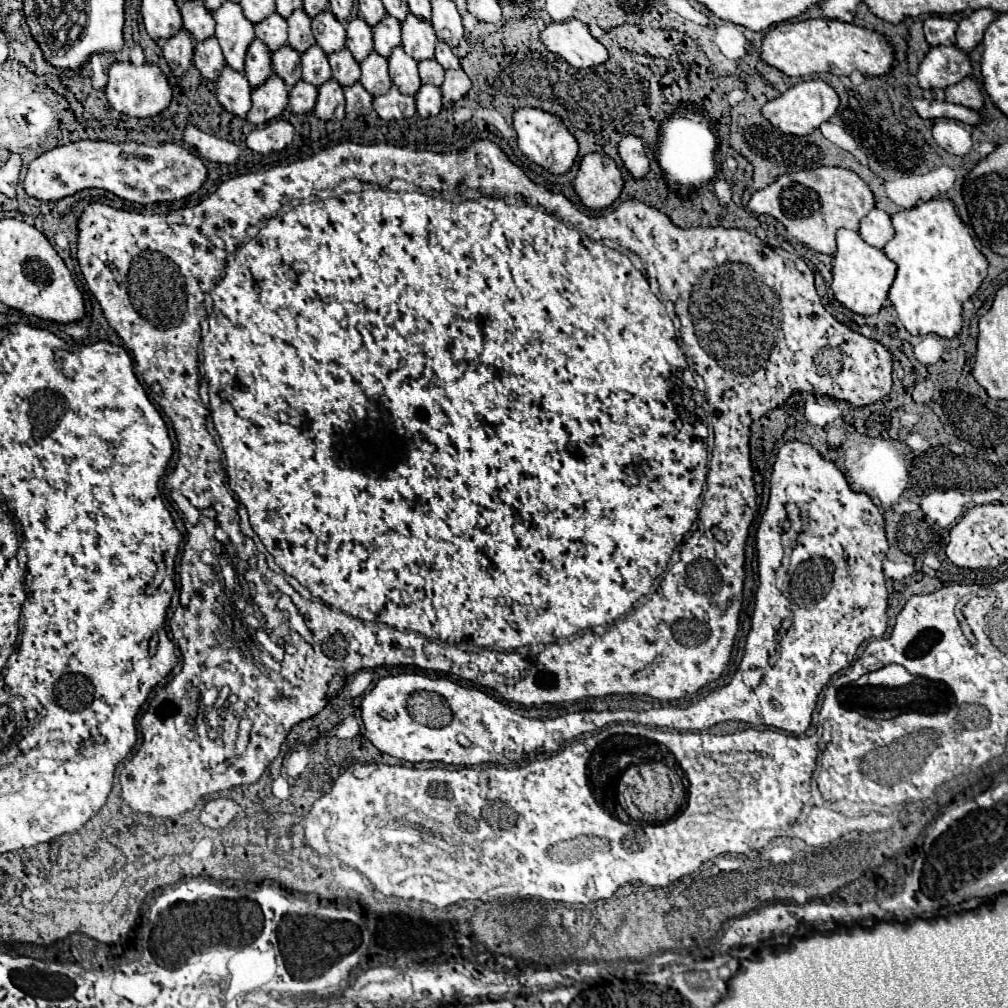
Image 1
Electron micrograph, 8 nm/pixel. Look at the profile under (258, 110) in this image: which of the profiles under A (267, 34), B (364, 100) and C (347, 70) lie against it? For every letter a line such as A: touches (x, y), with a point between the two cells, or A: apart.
A: apart
B: apart
C: apart

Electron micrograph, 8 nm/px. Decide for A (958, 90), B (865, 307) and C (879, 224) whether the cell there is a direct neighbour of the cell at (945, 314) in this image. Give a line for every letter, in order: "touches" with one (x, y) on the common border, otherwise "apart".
A: apart
B: touches (894, 273)
C: touches (893, 234)

